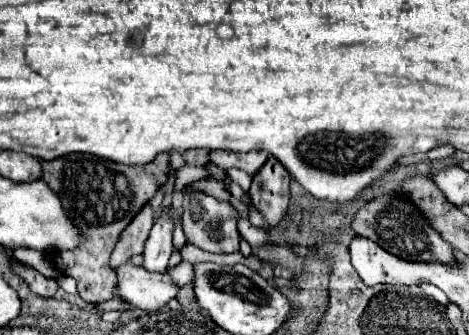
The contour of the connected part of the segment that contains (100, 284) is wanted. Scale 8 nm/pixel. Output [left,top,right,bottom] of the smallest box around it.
[40,154,168,302]

